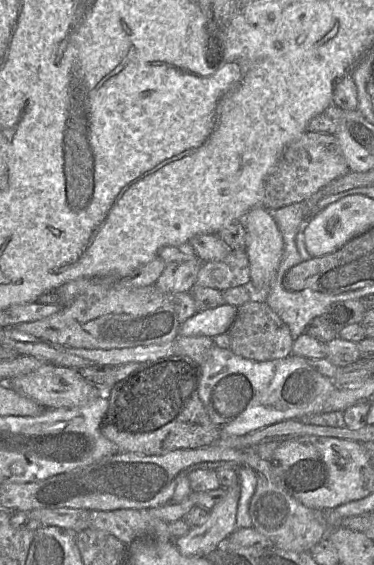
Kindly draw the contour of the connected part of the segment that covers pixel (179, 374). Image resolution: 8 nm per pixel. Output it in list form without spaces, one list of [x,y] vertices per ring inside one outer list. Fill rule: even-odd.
[[[184,355],[141,363],[110,390],[101,432],[120,452],[160,455],[177,449],[194,449],[216,443],[221,436],[200,397],[201,366]]]

